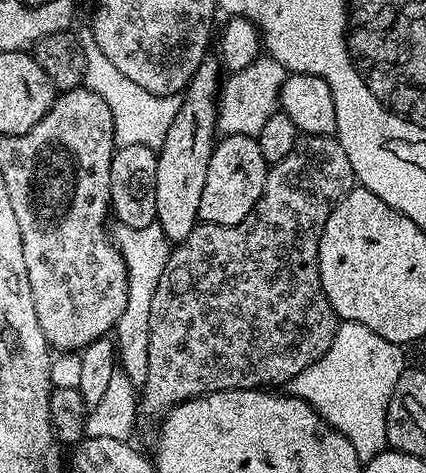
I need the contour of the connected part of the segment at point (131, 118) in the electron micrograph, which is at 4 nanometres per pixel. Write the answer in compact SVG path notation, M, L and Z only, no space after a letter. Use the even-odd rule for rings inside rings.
M84 28L84 31L78 34L78 41L86 56L83 85L102 96L102 100L106 100L114 124L113 139L121 146L142 144L151 150L159 151L160 145L166 140L166 132L170 132L170 124L174 124L174 116L178 116L180 98L174 94L154 96L146 92L146 88L134 84L134 80L122 76L122 72L114 68L113 62L105 56L102 48L98 48L91 28Z

